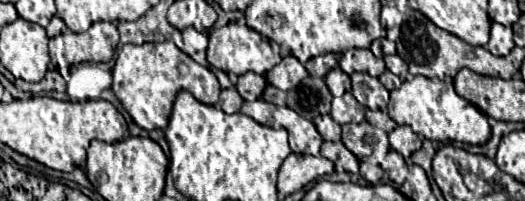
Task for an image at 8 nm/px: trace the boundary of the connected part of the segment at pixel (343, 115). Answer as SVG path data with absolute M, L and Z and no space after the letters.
M344 93L342 97L332 99L332 111L330 117L344 125L344 123L362 123L364 121L364 107L354 99L352 93Z

